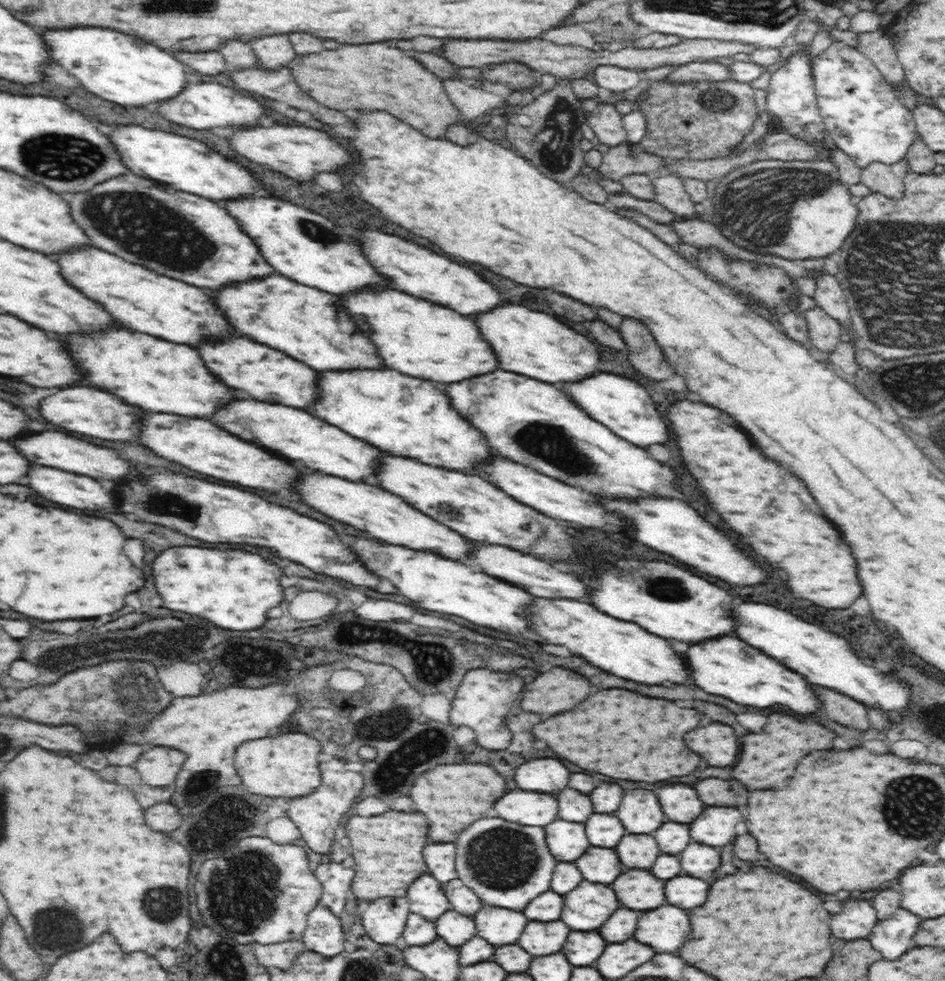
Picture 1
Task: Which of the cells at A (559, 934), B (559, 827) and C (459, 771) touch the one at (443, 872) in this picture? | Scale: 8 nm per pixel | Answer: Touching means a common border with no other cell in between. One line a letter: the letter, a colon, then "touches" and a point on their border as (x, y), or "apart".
A: apart
B: apart
C: touches (441, 843)

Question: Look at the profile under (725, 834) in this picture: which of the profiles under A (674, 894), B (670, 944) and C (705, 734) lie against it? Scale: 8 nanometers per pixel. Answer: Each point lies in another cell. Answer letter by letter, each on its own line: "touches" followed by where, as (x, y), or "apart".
A: apart
B: apart
C: apart

